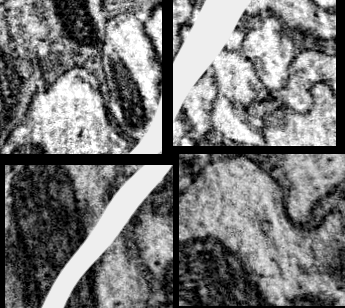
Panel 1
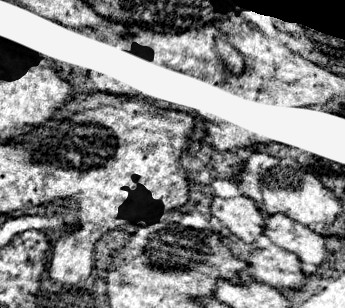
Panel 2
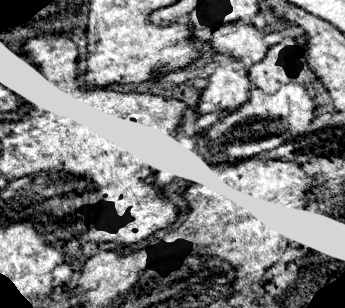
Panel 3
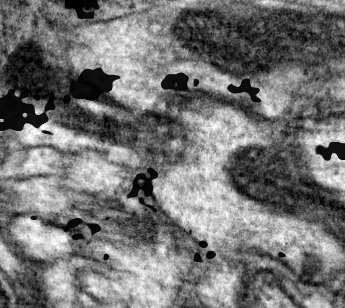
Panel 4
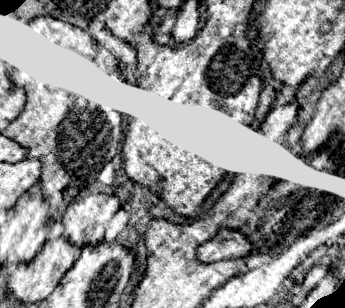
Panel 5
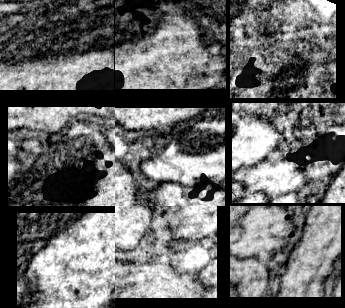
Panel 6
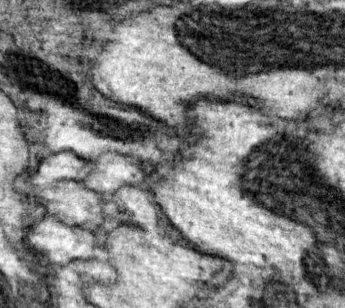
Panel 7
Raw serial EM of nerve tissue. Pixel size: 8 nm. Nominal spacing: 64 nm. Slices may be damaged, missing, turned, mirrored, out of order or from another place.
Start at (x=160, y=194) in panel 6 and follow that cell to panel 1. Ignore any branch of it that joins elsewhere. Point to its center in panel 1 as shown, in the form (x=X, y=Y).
(x=197, y=100)

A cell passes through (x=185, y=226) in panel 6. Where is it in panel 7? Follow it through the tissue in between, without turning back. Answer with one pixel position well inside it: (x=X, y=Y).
(x=76, y=206)

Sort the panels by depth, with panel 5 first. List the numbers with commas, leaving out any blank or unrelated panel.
5, 2, 4, 3, 7, 1, 6

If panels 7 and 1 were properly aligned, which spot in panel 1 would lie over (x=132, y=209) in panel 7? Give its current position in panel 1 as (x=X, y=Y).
(x=230, y=116)

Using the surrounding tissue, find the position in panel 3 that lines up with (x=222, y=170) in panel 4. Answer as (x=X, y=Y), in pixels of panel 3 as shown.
(x=108, y=183)

